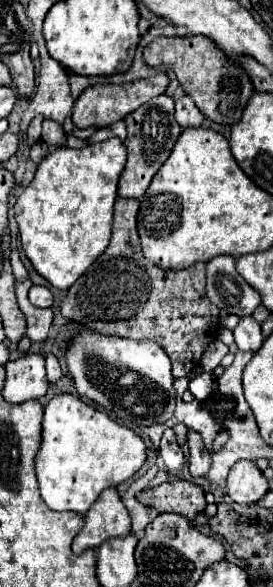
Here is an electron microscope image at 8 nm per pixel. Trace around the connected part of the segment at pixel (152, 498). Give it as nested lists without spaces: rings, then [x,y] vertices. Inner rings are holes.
[[[171,479],[153,489],[145,489],[137,495],[137,499],[157,509],[159,513],[177,513],[193,521],[201,511],[205,511],[205,495],[203,489],[191,481]]]

